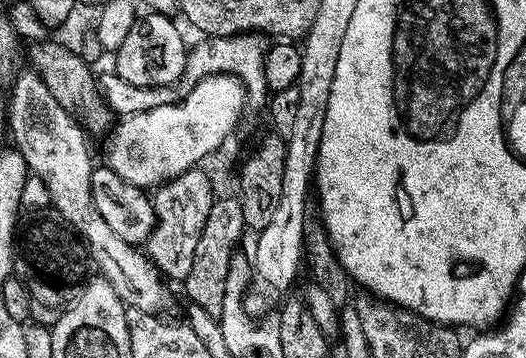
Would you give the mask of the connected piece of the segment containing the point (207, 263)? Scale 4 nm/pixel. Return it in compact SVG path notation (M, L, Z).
M235 195L228 196L225 200L213 199L210 214L206 214L206 226L202 226L202 234L198 238L198 250L194 250L194 266L190 266L190 274L182 281L182 288L189 296L187 299L202 306L206 314L217 318L222 314L222 298L226 298L226 274L237 251L236 243L244 232L246 233L246 225L239 199Z

